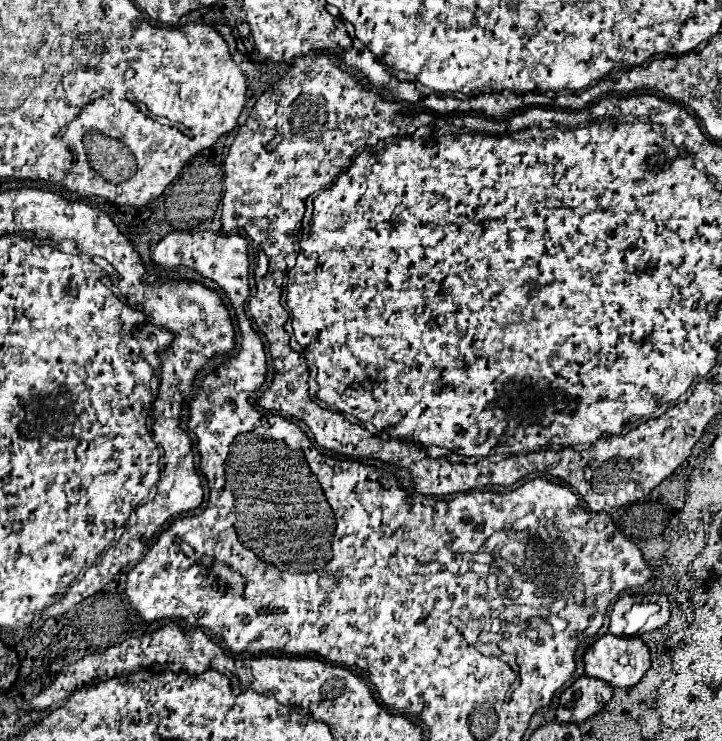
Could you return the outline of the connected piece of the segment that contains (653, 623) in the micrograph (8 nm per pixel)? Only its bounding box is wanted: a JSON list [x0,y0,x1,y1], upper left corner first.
[640,594,670,634]

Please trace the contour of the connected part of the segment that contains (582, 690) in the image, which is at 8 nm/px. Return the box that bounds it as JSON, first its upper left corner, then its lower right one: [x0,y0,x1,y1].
[556,676,612,724]

